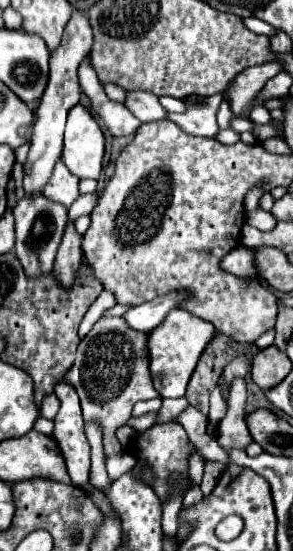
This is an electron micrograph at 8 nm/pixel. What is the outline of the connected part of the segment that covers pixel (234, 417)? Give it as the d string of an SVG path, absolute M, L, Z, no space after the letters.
M236 378L228 396L228 412L218 422L218 444L224 450L230 448L246 448L252 440L248 426L244 422L244 402L246 402L246 382L244 378Z

